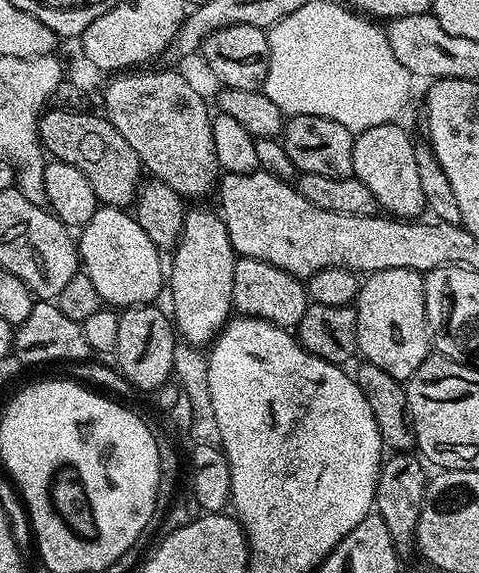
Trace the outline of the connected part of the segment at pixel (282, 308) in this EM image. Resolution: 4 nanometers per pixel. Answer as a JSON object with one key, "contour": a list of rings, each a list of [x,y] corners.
{"contour":[[[235,258],[234,276],[232,277],[233,310],[239,316],[249,317],[254,321],[275,323],[283,329],[297,328],[300,317],[304,317],[308,306],[306,285],[292,273],[268,265],[268,261]]]}

